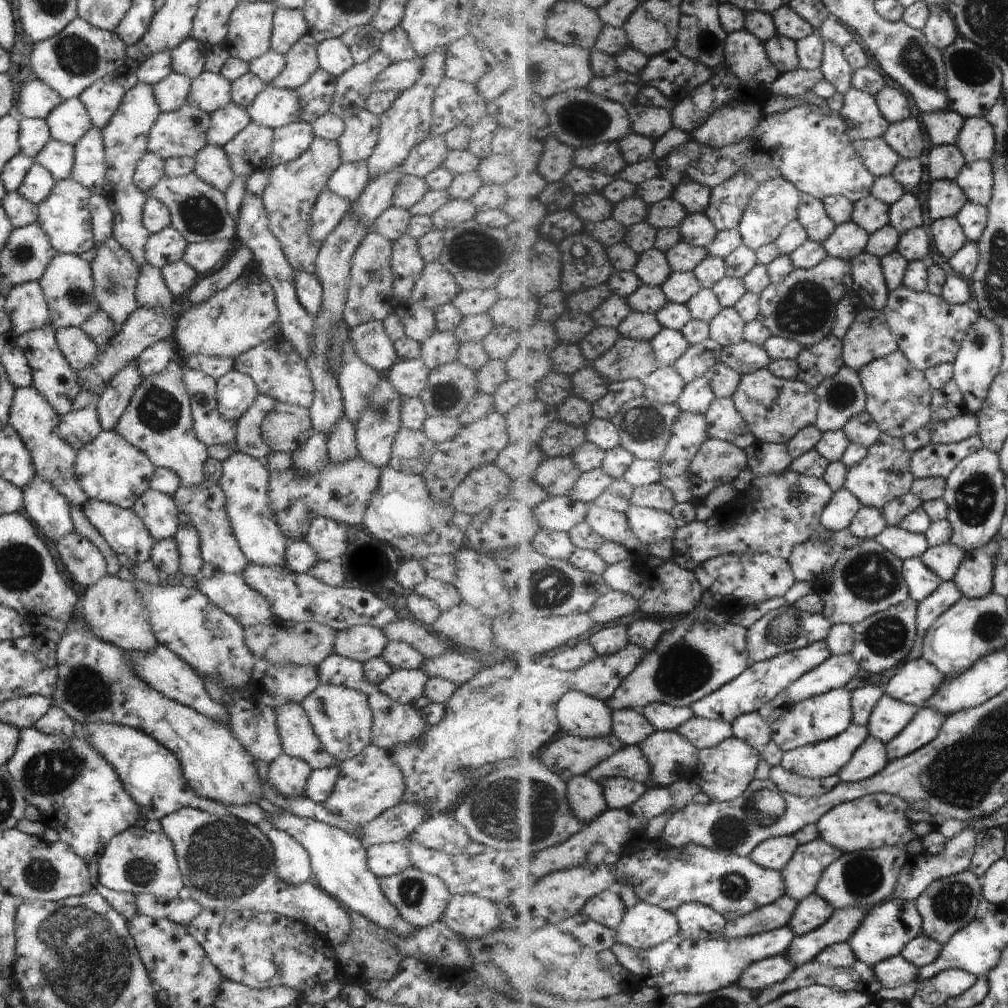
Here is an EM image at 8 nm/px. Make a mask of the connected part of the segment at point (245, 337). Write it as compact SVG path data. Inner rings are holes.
M253 263L247 266L242 276L234 280L230 287L194 308L186 308L176 322L173 335L180 352L185 356L206 354L235 359L242 352L254 348L258 342L270 340L281 332L279 319L272 286L258 265Z

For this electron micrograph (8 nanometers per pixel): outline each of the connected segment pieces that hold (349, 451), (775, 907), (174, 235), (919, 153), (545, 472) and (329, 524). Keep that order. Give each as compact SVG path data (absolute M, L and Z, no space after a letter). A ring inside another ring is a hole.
M342 412L342 420L327 435L327 454L332 462L354 460L359 456L355 440L355 425L348 420L346 412Z
M787 895L777 903L760 908L750 915L729 920L724 938L746 938L789 926L793 923L798 908L798 900Z
M169 226L148 236L146 248L144 248L144 260L161 270L168 264L182 260L187 246L186 240Z
M910 116L903 122L892 123L885 136L888 143L903 159L921 159L924 158L926 144L923 129L922 122L915 116Z
M572 456L546 457L538 468L536 480L544 486L550 497L569 496L583 476Z
M317 515L311 519L310 530L304 539L314 548L317 562L336 561L346 552L349 544L344 524Z

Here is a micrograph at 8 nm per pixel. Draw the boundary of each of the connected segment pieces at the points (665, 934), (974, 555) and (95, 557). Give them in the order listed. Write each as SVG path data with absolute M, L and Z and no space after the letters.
M643 900L638 906L634 906L634 908L630 908L626 912L625 920L622 922L621 927L618 928L620 943L638 950L656 948L660 946L660 944L676 938L681 932L681 921L678 919L676 913L672 912L672 910L666 910L666 908L662 908L662 906L649 904Z
M994 540L990 546L984 546L984 549L980 548L966 556L955 580L964 598L982 600L995 592L994 568L998 552L1000 546Z
M73 532L56 542L56 552L73 579L86 588L107 576L106 559L88 539Z

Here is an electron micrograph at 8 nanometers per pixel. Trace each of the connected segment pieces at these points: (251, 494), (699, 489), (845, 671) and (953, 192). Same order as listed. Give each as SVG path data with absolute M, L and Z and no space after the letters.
M234 453L222 463L221 490L226 496L226 511L230 516L234 537L249 564L266 568L286 568L287 538L272 522L270 502L268 502L268 471L263 462L243 453Z
M710 437L694 460L694 497L706 498L716 488L732 484L749 466L746 449L728 440Z
M852 654L833 656L815 670L804 674L790 688L786 688L780 700L786 707L792 707L808 698L843 688L858 674L859 667Z
M957 180L933 181L928 201L928 214L934 221L958 217L969 202L966 192Z

